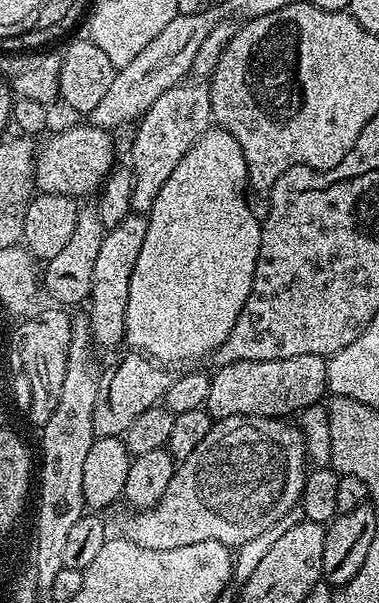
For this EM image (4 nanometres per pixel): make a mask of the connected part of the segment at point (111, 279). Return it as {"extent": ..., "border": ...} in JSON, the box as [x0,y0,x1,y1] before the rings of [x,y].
{"extent":[87,213,148,347],"border":[[[130,213],[119,224],[108,227],[103,236],[103,244],[99,244],[99,252],[95,259],[95,273],[91,276],[91,292],[87,299],[89,306],[89,331],[93,333],[93,341],[98,347],[113,346],[125,342],[125,313],[127,312],[127,291],[131,289],[131,272],[135,272],[135,260],[139,260],[139,252],[143,248],[143,240],[147,240],[148,217],[143,214]]]}

